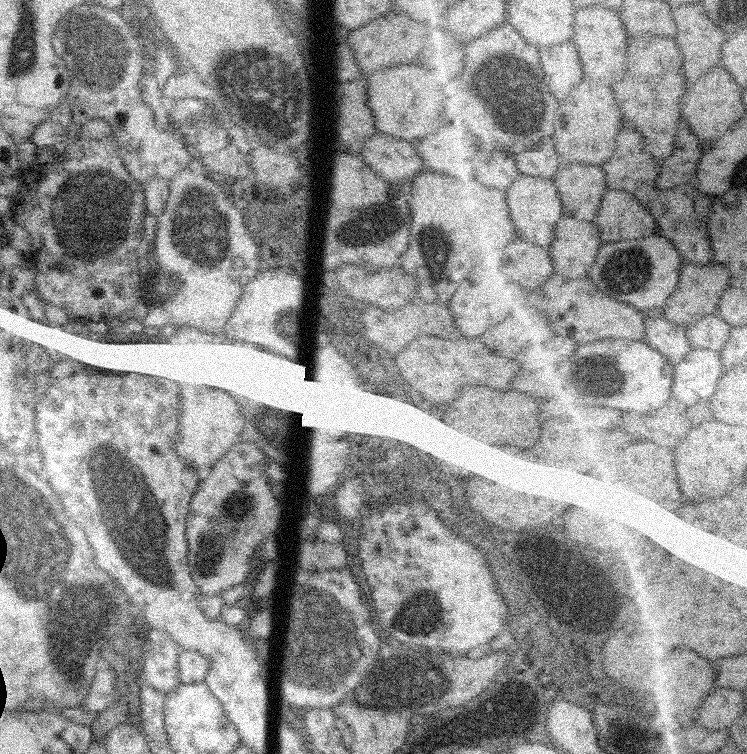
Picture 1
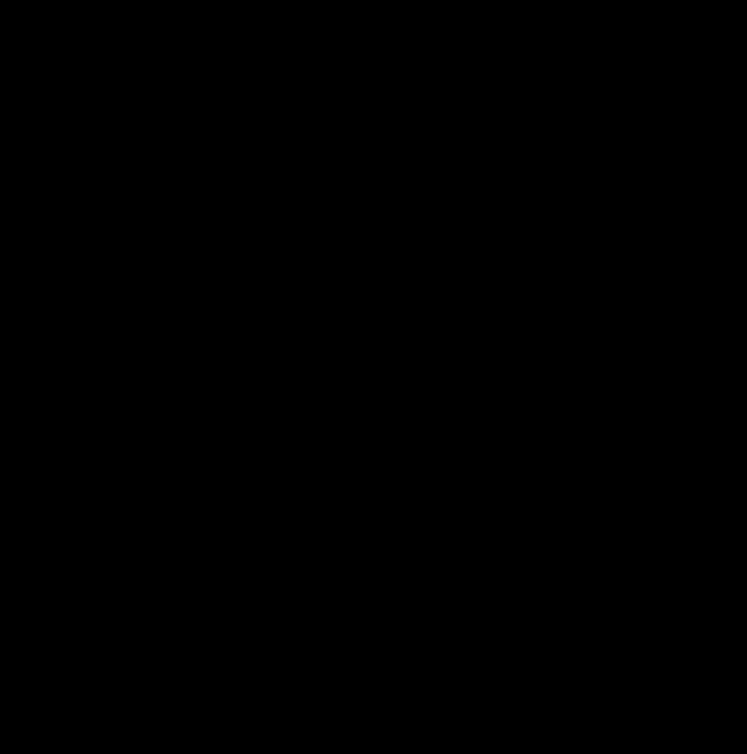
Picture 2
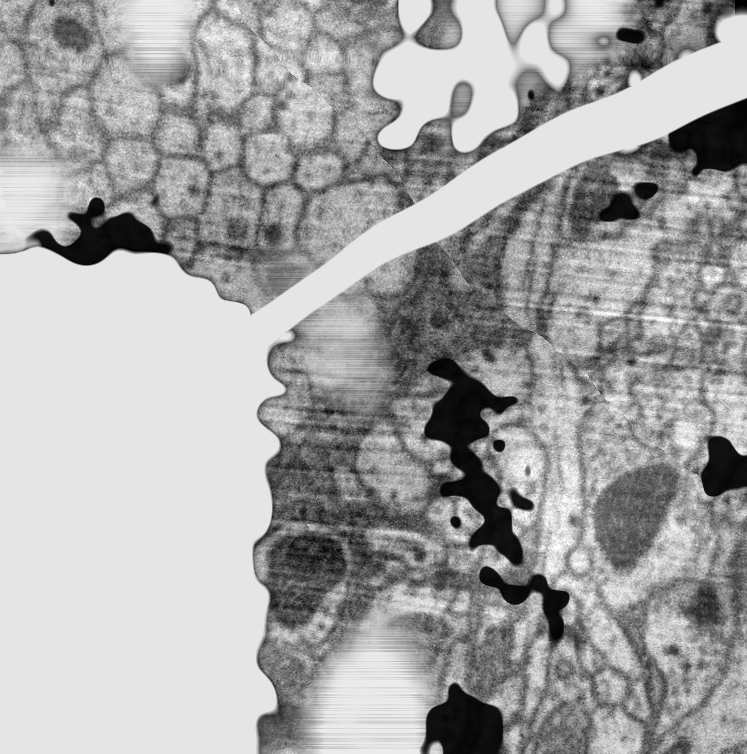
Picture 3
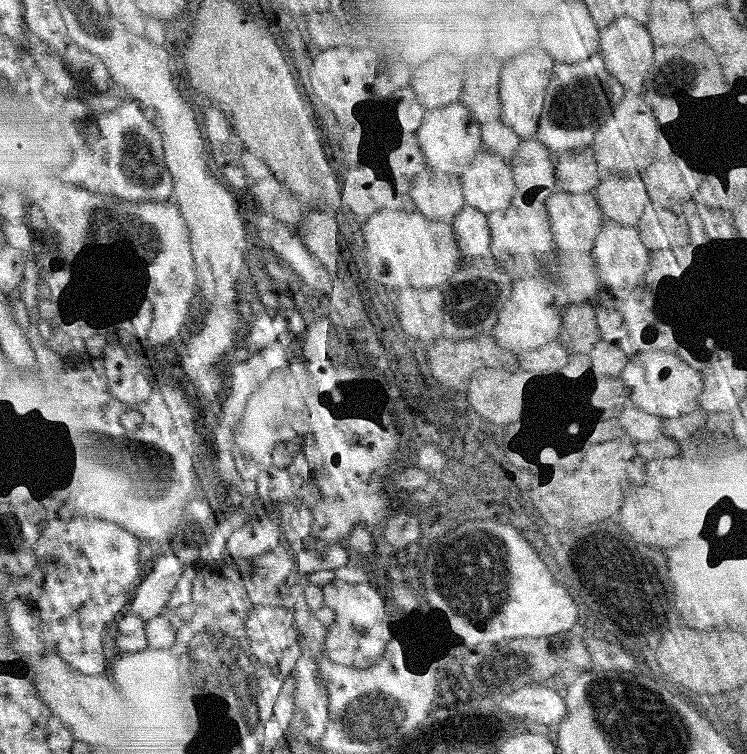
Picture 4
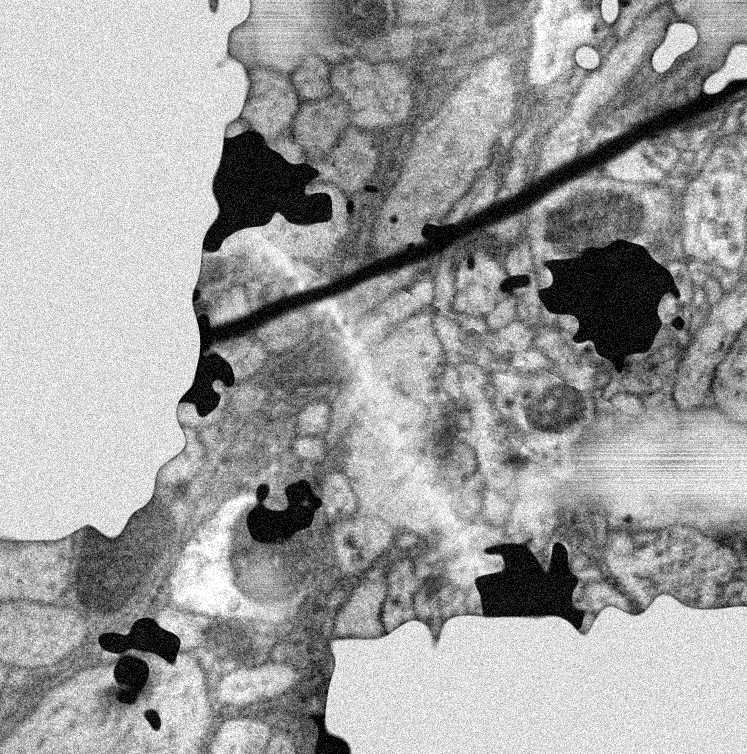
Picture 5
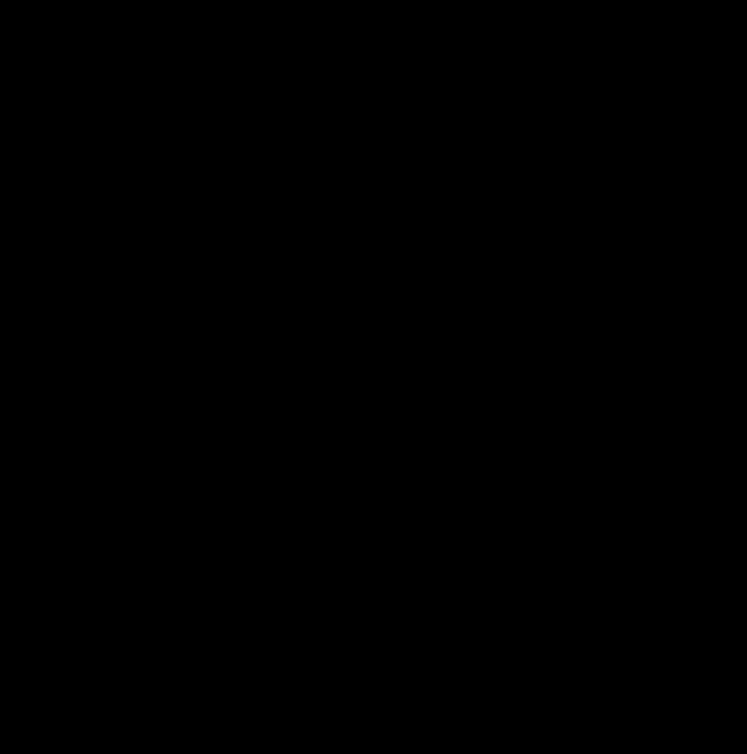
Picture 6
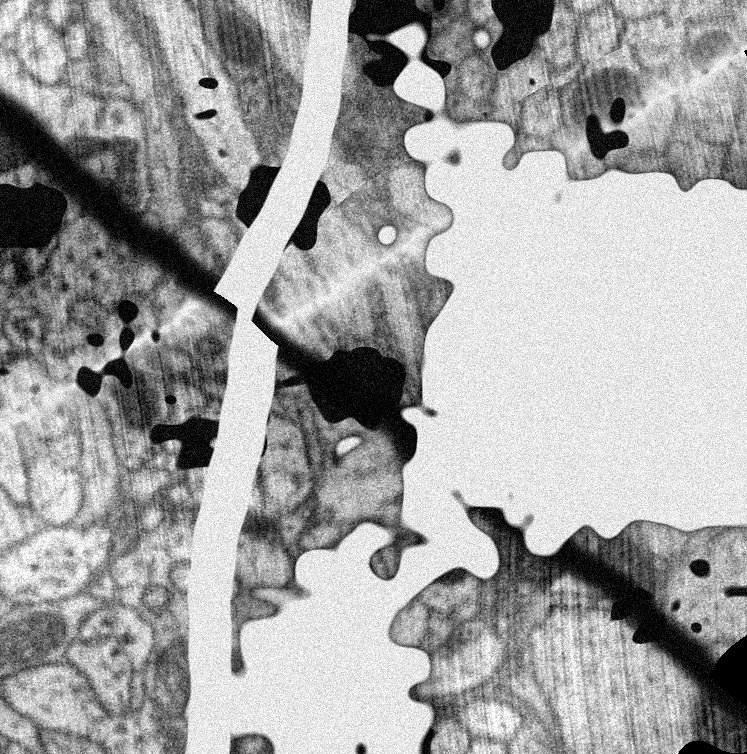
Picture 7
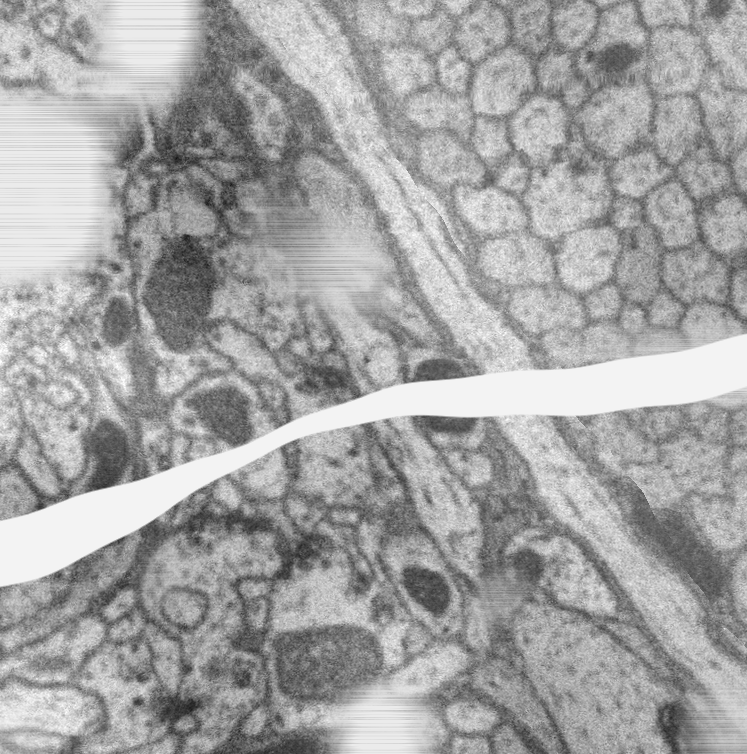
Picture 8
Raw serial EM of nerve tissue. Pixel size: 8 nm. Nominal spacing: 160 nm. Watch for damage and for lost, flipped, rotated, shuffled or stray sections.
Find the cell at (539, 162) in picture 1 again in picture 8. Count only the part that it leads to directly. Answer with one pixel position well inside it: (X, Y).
(614, 120)

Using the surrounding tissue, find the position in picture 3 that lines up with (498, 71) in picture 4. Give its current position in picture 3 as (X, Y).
(246, 35)

